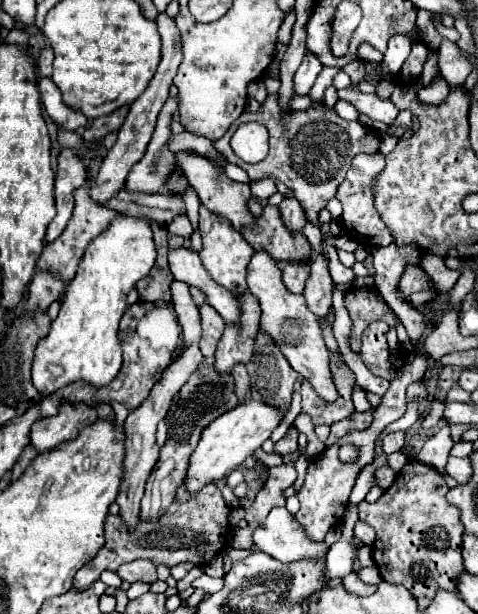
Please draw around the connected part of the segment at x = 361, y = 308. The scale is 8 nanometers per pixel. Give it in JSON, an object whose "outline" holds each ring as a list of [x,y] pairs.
{"outline":[[[350,288],[344,294],[344,306],[352,320],[352,336],[350,336],[352,352],[360,352],[360,336],[368,324],[372,324],[376,320],[384,320],[390,326],[398,324],[396,314],[380,300],[376,290]]]}

